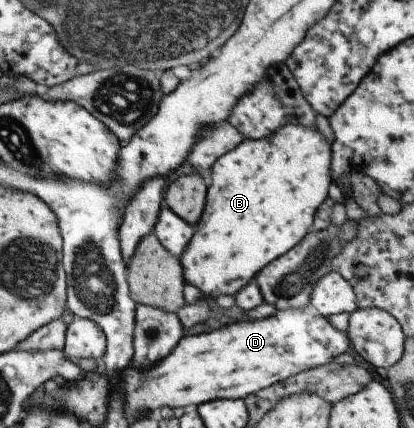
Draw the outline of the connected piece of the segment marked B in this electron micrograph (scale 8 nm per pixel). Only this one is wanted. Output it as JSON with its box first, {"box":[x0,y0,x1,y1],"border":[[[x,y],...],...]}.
{"box":[180,123,332,298],"border":[[[286,123],[286,125],[290,125],[290,127],[282,129],[282,133],[278,133],[278,137],[266,137],[266,139],[258,139],[258,141],[246,139],[238,149],[234,149],[234,153],[228,153],[226,157],[222,157],[222,161],[218,161],[218,165],[215,164],[214,169],[212,169],[214,177],[209,179],[209,187],[210,185],[212,187],[210,187],[210,201],[207,201],[205,209],[204,215],[206,217],[202,217],[202,221],[196,226],[193,241],[190,241],[189,248],[186,249],[186,253],[180,258],[185,270],[185,283],[196,285],[208,297],[217,298],[219,295],[235,297],[240,289],[244,289],[246,285],[255,281],[258,273],[266,265],[269,265],[273,260],[277,260],[279,256],[286,253],[288,249],[293,248],[294,245],[298,244],[298,241],[302,240],[302,237],[307,235],[308,227],[314,221],[314,213],[316,213],[318,205],[326,199],[326,187],[328,187],[328,183],[332,182],[332,173],[330,173],[332,151],[330,144],[328,144],[327,139],[317,129],[308,129],[308,127],[294,125],[294,123]]]}

